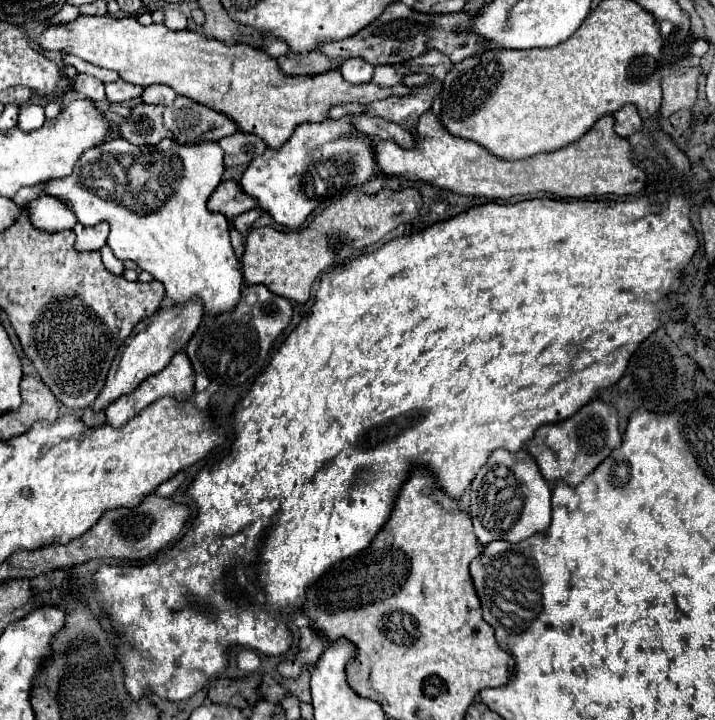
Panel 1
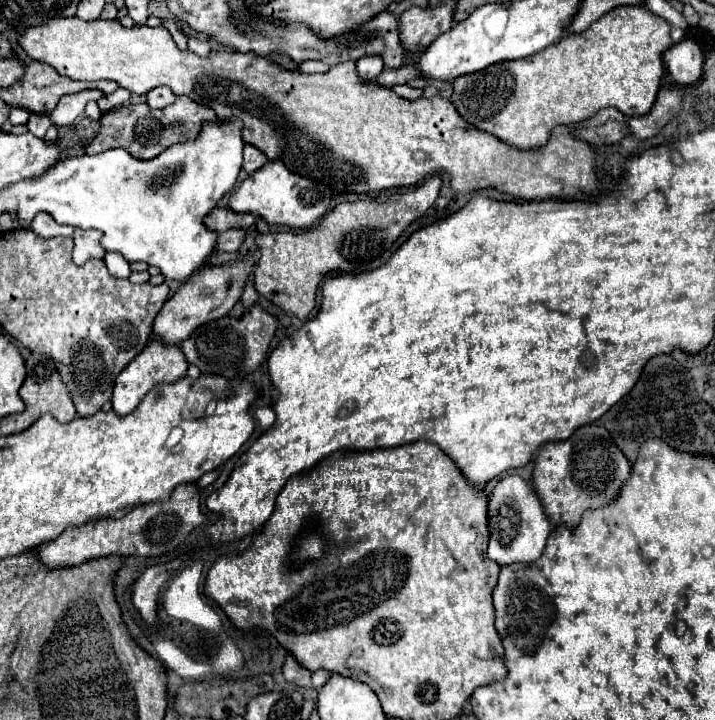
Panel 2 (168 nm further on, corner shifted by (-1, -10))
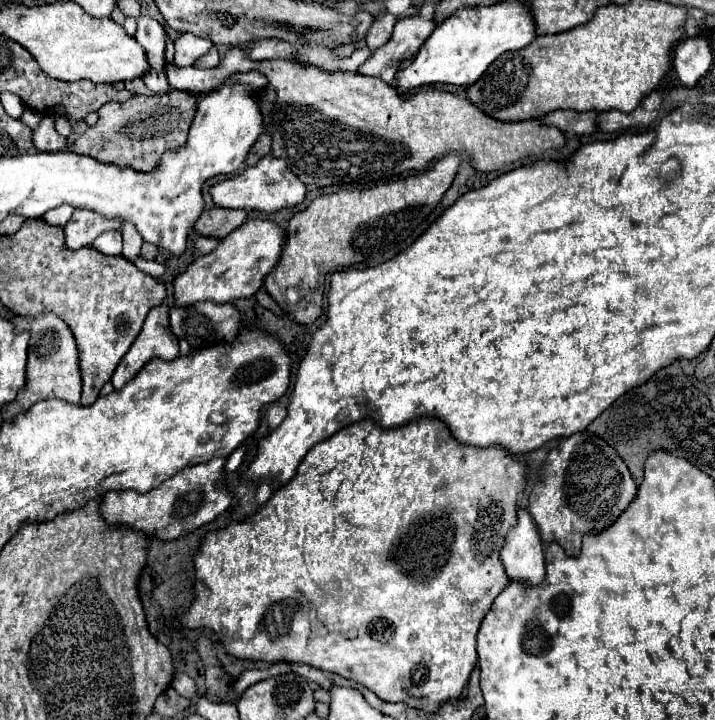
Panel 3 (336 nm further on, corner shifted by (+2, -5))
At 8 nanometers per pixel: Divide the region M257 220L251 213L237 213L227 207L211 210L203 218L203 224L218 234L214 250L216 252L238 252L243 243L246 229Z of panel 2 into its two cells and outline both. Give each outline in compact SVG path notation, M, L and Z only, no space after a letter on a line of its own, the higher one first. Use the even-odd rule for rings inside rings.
M227 207L211 210L210 214L207 214L203 218L203 224L219 235L225 231L231 229L249 229L257 220L257 216L251 213L237 213Z
M231 229L223 233L219 233L214 250L216 252L238 252L243 243L246 230Z

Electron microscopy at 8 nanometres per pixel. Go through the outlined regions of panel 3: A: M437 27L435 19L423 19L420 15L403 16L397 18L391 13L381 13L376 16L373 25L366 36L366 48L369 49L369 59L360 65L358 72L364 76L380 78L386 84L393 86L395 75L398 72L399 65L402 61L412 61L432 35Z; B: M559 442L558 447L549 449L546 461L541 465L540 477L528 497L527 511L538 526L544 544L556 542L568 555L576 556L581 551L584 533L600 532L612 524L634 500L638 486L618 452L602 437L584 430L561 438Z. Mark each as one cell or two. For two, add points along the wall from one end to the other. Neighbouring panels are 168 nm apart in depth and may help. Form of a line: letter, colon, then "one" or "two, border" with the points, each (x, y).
A: two, border (397, 18), (389, 39), (370, 53)
B: one

